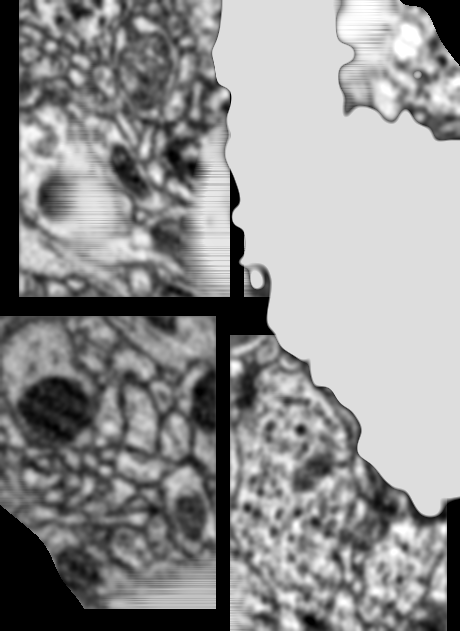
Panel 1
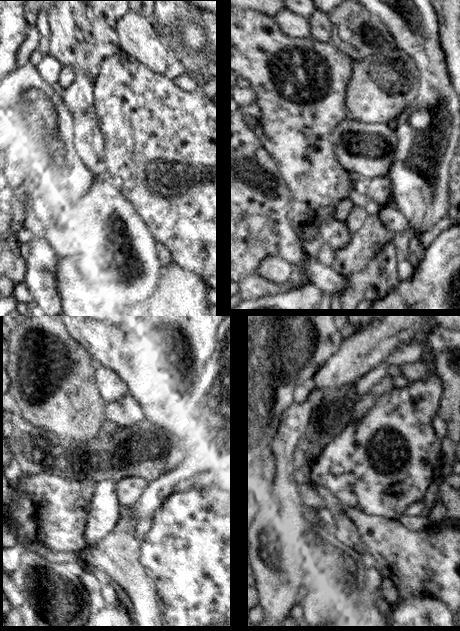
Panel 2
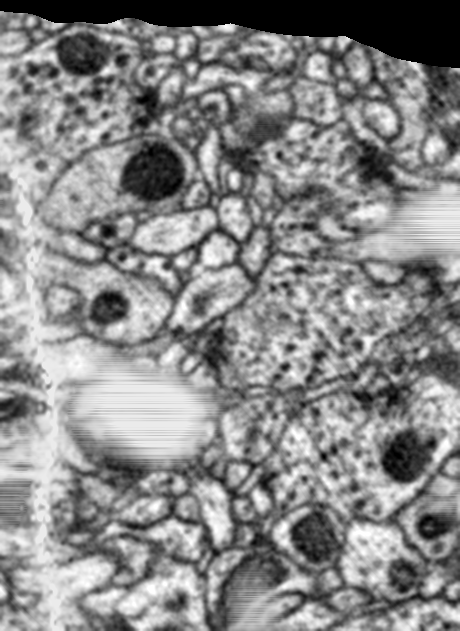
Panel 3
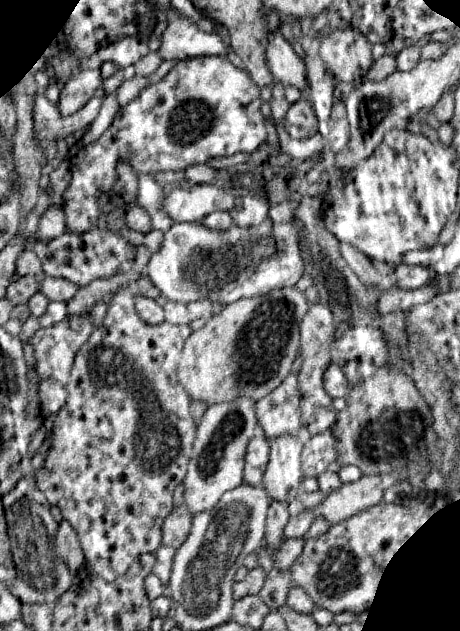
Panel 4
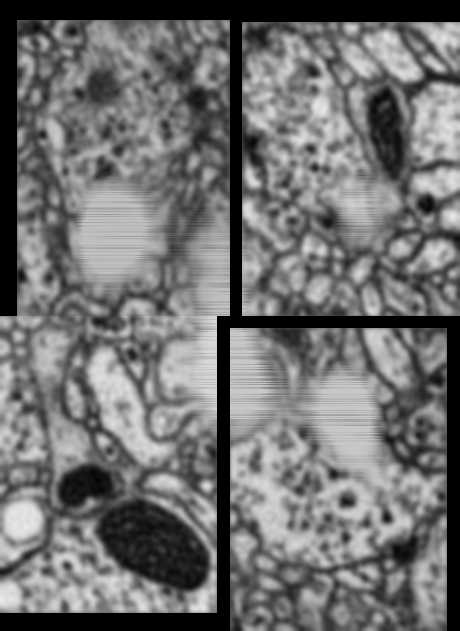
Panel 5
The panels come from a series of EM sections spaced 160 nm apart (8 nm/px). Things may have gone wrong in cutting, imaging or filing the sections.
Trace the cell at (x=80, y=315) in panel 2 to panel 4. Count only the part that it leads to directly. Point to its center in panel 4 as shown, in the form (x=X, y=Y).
(x=282, y=478)

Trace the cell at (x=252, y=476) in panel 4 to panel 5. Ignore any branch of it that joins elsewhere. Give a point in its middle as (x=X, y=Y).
(x=138, y=315)

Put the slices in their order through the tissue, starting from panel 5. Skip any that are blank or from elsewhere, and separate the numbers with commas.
5, 3, 1, 2, 4

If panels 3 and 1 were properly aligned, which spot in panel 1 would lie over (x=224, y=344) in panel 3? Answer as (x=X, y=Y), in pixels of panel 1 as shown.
(x=253, y=406)

